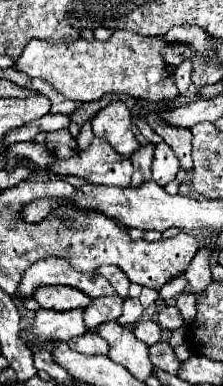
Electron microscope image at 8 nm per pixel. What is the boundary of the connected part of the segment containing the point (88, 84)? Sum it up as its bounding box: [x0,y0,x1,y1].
[16,30,178,102]

